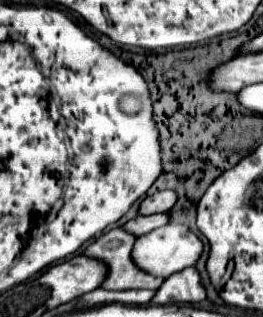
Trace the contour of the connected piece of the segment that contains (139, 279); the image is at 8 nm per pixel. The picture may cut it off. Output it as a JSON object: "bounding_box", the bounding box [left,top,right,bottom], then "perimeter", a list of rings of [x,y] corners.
{"bounding_box":[82,228,162,290],"perimeter":[[[112,228],[104,232],[100,238],[96,238],[82,254],[94,260],[104,262],[106,266],[106,278],[100,288],[104,290],[154,290],[158,284],[162,284],[162,278],[154,278],[140,268],[134,266],[130,260],[130,248],[134,244],[134,236],[124,232],[122,228]]]}

